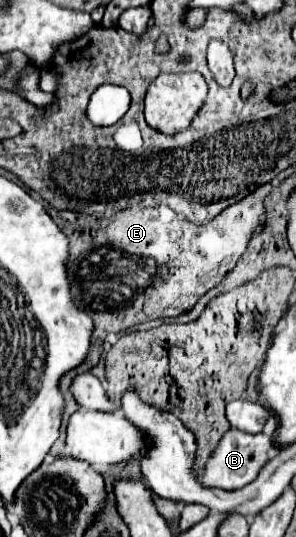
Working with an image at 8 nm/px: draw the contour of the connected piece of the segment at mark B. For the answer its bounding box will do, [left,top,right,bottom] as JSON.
[201,430,271,490]

